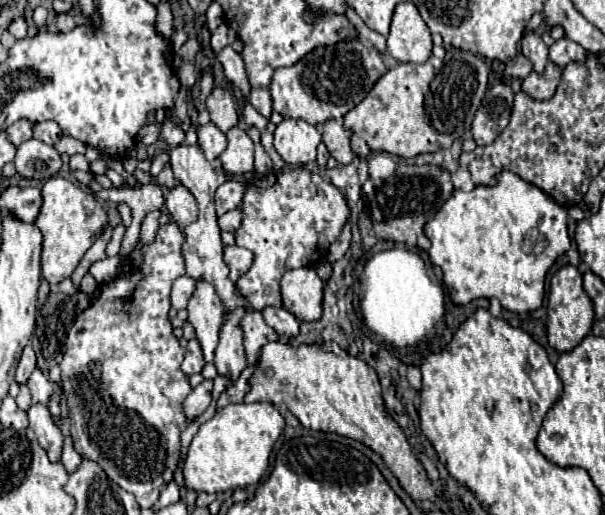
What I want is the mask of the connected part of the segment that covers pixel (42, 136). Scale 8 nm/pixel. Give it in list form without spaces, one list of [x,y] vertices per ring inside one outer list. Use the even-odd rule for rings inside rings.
[[[52,120],[34,124],[32,132],[34,132],[34,138],[36,138],[36,140],[42,140],[42,142],[46,142],[46,144],[50,144],[50,146],[58,144],[58,140],[62,138],[62,130],[60,130],[60,126],[58,126],[56,122],[52,122]]]

